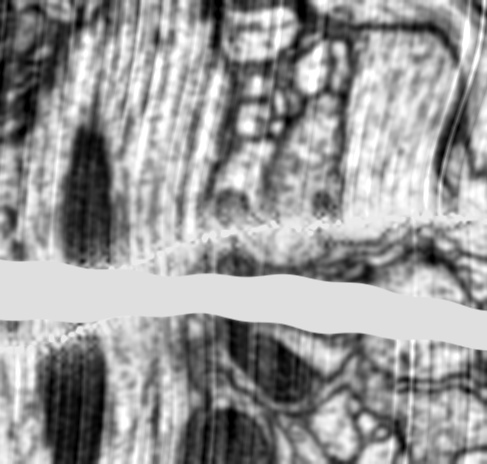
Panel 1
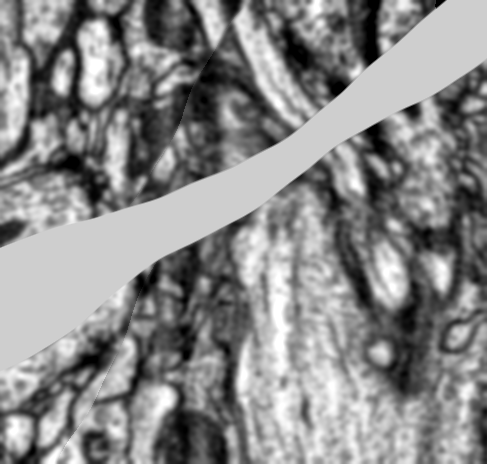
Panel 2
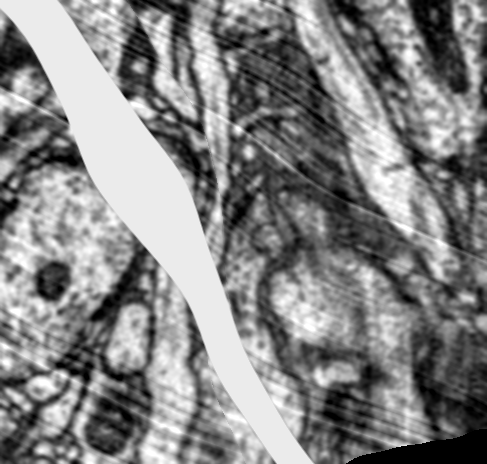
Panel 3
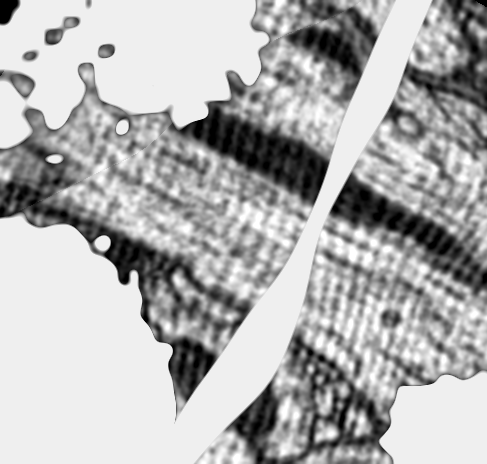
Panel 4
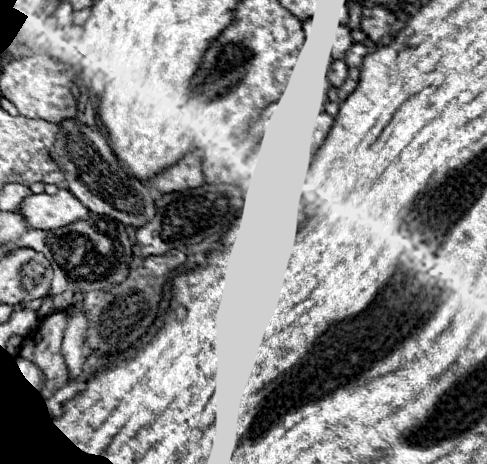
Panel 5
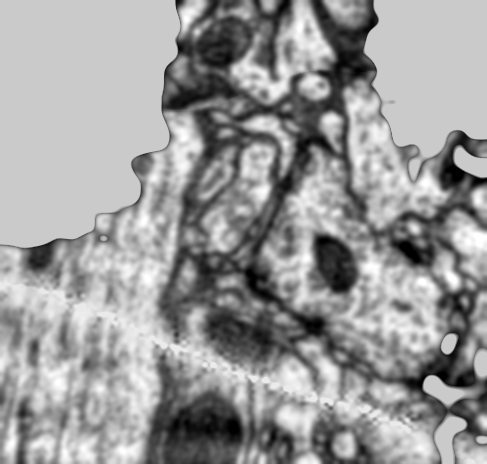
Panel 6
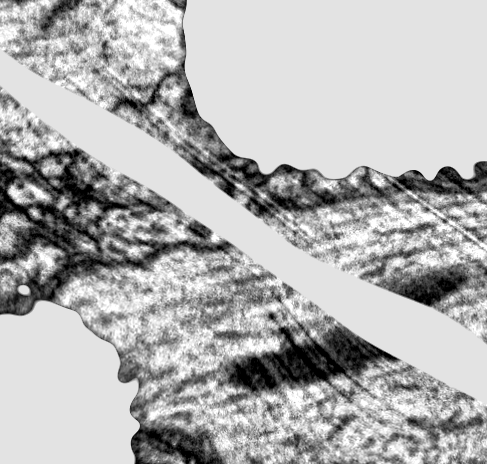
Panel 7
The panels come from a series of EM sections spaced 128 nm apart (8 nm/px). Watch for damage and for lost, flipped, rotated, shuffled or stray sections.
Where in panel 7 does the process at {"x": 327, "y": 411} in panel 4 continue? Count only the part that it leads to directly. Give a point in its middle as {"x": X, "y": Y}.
{"x": 23, "y": 193}

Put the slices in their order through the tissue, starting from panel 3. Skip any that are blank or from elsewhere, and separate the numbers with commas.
3, 2, 6, 7, 1, 5, 4

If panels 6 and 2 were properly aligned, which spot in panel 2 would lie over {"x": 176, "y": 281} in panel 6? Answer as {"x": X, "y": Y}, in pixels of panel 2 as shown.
{"x": 220, "y": 278}

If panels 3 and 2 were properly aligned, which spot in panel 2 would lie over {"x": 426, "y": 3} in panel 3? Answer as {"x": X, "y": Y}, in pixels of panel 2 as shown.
{"x": 360, "y": 25}

